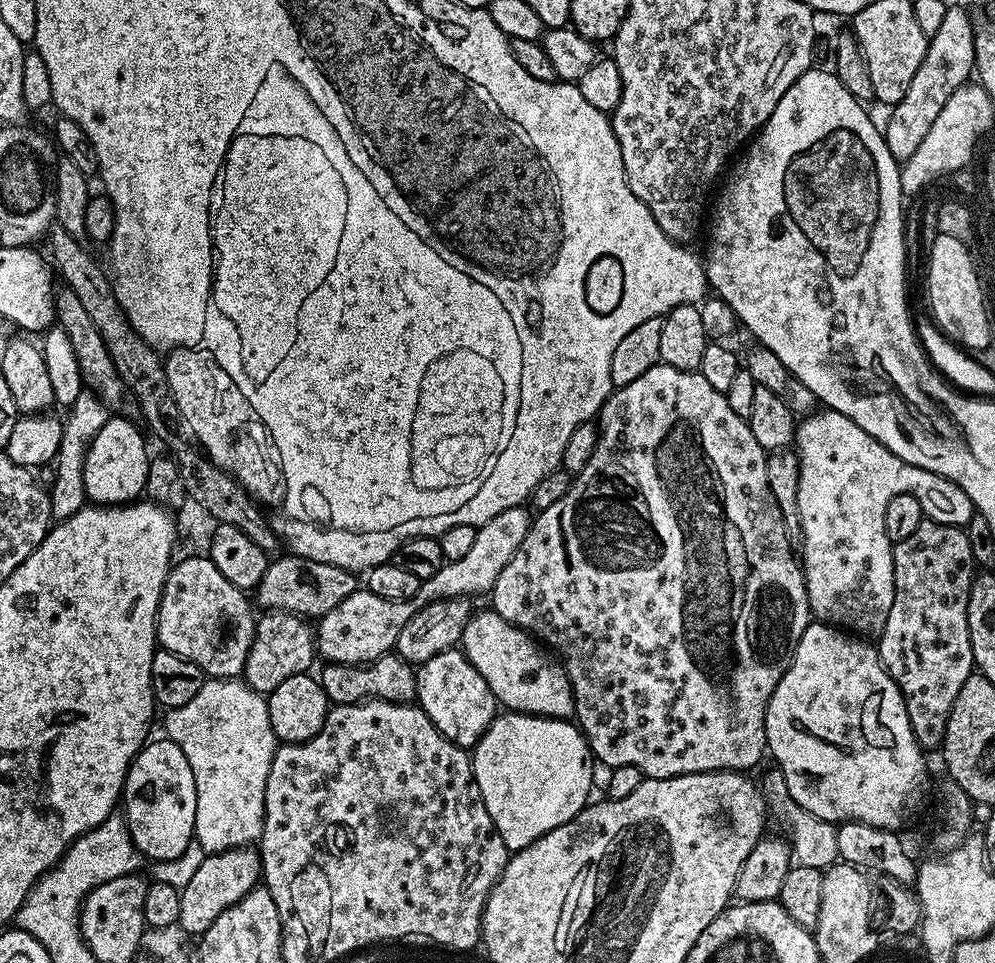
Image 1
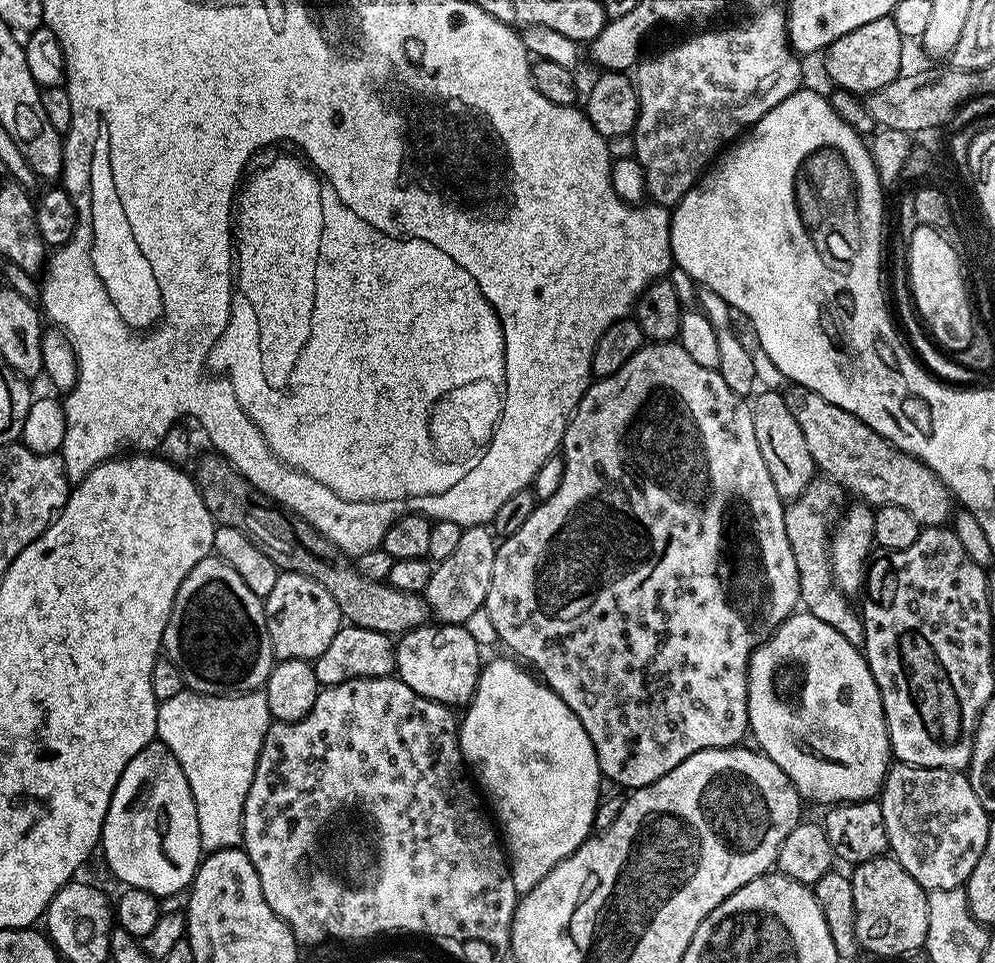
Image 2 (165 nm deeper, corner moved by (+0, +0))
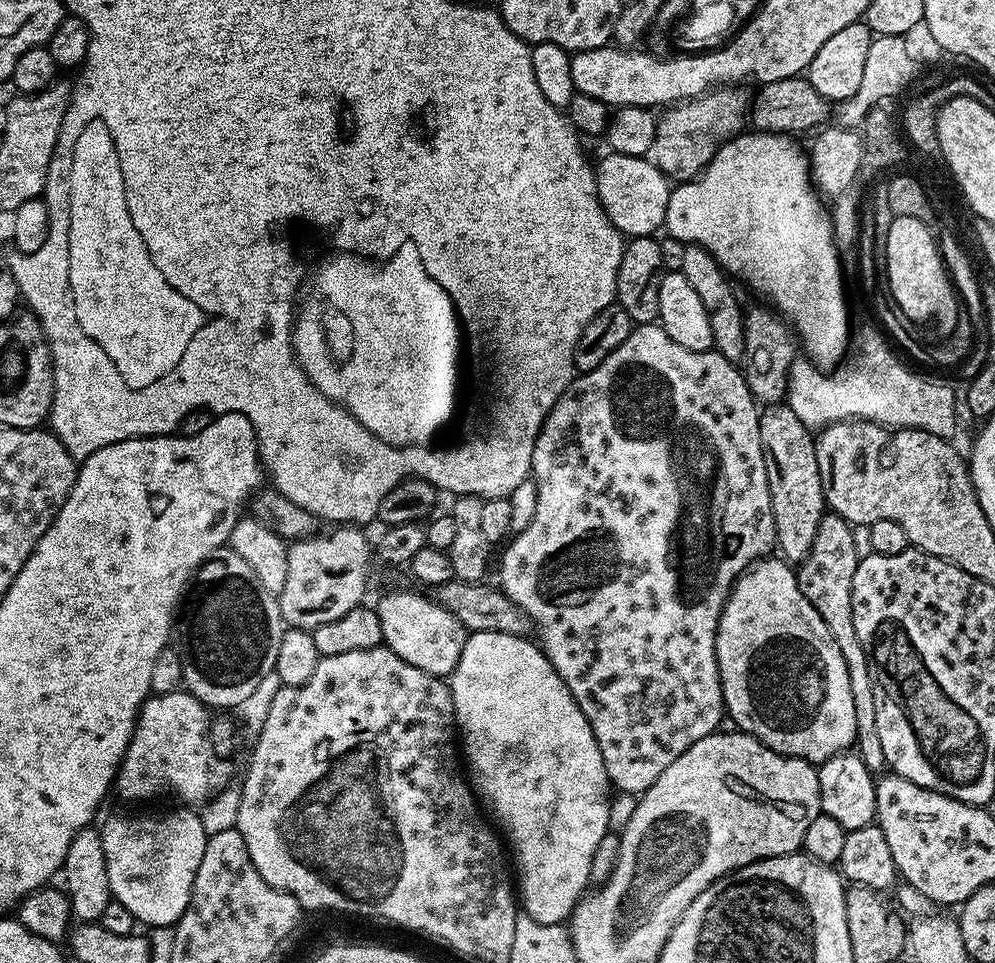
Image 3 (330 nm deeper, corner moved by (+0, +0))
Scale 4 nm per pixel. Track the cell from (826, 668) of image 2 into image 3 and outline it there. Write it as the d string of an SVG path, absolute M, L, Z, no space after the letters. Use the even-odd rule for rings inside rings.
M772 559L757 563L736 581L720 615L716 661L724 707L739 731L756 737L767 748L781 752L783 756L797 756L819 766L832 756L851 749L856 742L856 711L846 662L818 610L806 602L796 585L795 571L783 559Z

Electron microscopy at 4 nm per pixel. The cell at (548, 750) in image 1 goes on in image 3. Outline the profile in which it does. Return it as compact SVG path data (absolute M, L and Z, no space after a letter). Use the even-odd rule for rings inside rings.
M501 632L471 633L466 646L462 646L462 658L458 658L458 666L452 672L450 687L456 711L458 740L462 745L462 760L466 765L466 779L472 785L473 793L482 805L483 811L491 817L495 827L502 833L510 852L510 847L512 847L512 852L516 855L514 868L515 871L516 868L520 871L520 880L518 876L519 903L530 918L540 923L559 924L567 921L582 893L589 887L588 875L590 874L590 862L594 858L594 850L598 848L598 842L602 842L602 838L610 830L608 826L610 785L606 766L602 762L602 750L598 750L598 742L590 730L590 722L586 722L586 714L582 714L582 710L578 706L578 702L574 702L570 690L566 690L566 682L562 682L562 678L558 678L552 663L546 659L544 653L531 639L522 636L511 636Z

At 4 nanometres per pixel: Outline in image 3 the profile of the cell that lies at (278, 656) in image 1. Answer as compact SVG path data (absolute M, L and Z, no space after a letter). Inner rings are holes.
M336 526L333 532L308 536L305 540L297 540L288 544L288 567L286 586L282 586L282 594L278 597L280 614L288 628L311 630L318 626L326 626L326 622L334 622L342 618L342 614L350 614L350 610L361 607L365 603L364 591L368 588L368 571L372 568L374 548L368 545L361 529L356 526Z

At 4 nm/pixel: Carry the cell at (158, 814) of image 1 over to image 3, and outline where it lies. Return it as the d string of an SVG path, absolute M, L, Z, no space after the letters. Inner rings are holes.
M184 806L177 808L177 812L148 816L145 820L116 816L99 829L111 899L122 902L137 922L152 928L171 929L187 911L209 837L195 811Z

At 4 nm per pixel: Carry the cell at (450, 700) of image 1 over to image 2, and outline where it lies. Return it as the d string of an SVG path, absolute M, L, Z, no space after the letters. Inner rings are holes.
M437 622L423 628L411 628L395 641L395 675L406 682L414 694L422 694L422 698L437 700L453 710L467 706L476 692L482 667L480 648L467 630L467 627L459 624Z

